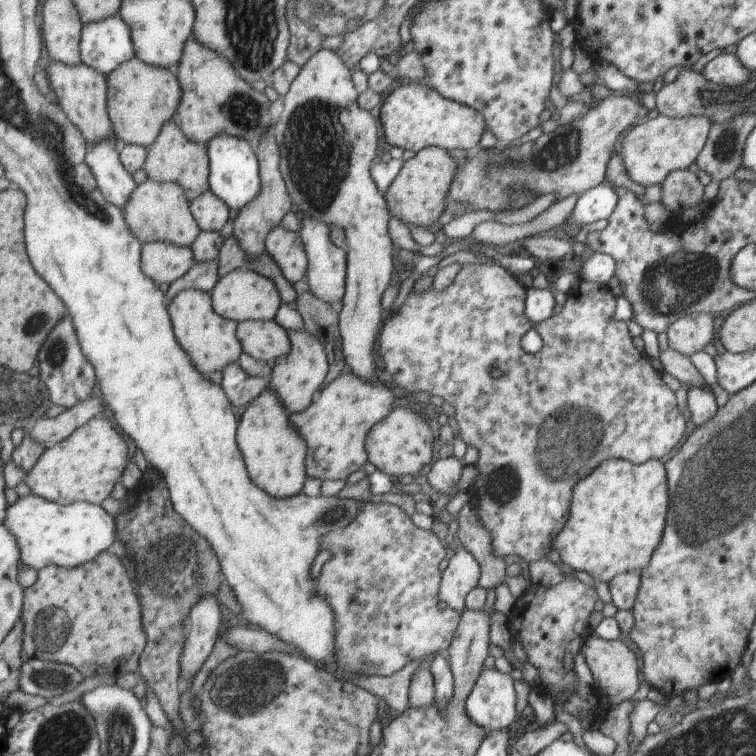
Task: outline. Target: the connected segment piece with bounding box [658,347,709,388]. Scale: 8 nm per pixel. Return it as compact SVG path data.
M668 347L666 350L660 352L658 360L664 366L665 372L677 378L682 386L709 388L702 374L694 367L691 357L687 357L681 352Z

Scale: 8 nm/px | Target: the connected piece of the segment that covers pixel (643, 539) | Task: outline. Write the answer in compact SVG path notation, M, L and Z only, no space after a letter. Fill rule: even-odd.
M610 458L612 462L600 464L596 472L588 474L582 482L578 480L572 490L571 512L564 528L554 536L552 548L558 550L561 560L571 566L573 570L588 572L594 579L608 583L618 574L630 570L644 570L651 562L655 552L666 518L672 510L674 499L672 498L672 486L668 482L666 462L660 462L658 458L637 465L630 461L618 458Z

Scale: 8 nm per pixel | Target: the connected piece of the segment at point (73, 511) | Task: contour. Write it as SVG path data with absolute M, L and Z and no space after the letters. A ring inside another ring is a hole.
M32 492L18 498L8 510L7 525L18 538L24 568L41 571L50 564L74 568L96 560L102 552L115 546L118 524L104 506L92 502L75 502L62 505Z

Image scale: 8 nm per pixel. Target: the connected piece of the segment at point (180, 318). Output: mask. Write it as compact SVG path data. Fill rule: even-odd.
M196 288L184 290L172 300L170 310L175 322L175 332L182 346L198 364L198 370L204 376L228 369L228 366L238 362L244 354L243 342L240 342L239 337L239 322L220 316L219 311L215 309L212 293Z

